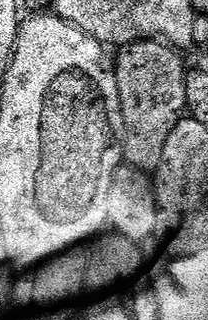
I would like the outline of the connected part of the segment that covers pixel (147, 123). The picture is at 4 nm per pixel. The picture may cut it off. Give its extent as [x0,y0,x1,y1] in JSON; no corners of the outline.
[114,40,188,171]

